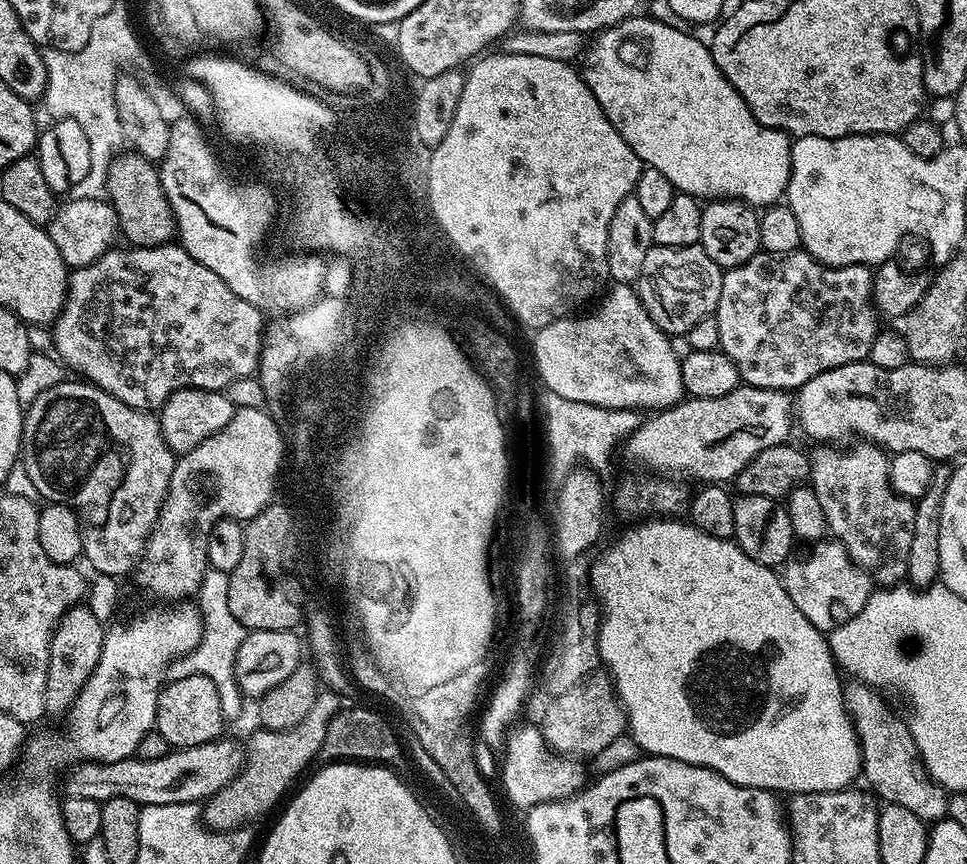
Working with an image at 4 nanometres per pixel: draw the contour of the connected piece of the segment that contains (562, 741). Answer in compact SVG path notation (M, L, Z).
M589 675L570 690L557 695L545 710L542 735L545 745L553 753L569 758L591 758L608 743L614 742L614 738L625 735L624 705L620 703L611 679L607 675L598 675Z

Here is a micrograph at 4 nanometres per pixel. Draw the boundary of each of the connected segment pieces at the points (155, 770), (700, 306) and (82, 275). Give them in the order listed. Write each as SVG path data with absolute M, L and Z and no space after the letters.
M221 738L219 740L211 740L210 742L206 742L202 746L190 746L189 748L178 748L175 750L170 750L167 752L165 756L162 758L150 758L149 760L142 760L139 758L129 758L127 760L119 760L118 762L102 762L99 764L97 760L86 760L80 763L77 763L75 767L71 769L67 773L68 781L63 781L62 784L62 792L65 797L77 796L78 798L94 798L98 801L109 800L110 798L130 798L134 801L135 804L139 804L141 806L147 806L150 804L195 804L197 802L203 802L208 799L208 797L212 796L218 790L222 790L226 787L226 785L232 781L240 772L240 769L244 766L244 757L246 755L246 748L243 743L240 744L236 740L228 740L229 738Z
M699 244L682 246L653 246L642 262L639 278L640 301L644 309L654 318L656 325L667 332L669 337L683 336L702 318L713 315L722 294L725 269L719 268Z
M169 242L160 248L124 246L121 252L116 251L109 250L95 263L86 265L85 268L75 269L69 275L68 296L64 300L64 311L56 317L50 328L52 340L56 343L55 355L71 371L73 368L77 372L73 372L77 377L96 385L104 392L109 392L113 398L126 406L141 410L159 410L175 392L183 388L201 388L218 392L227 390L236 380L257 375L266 327L266 320L263 320L265 317L257 305L242 302L242 298L238 298L238 294L234 294L234 290L230 290L230 286L226 286L226 282L222 282L222 278L218 278L218 274L214 274L214 270L206 270L206 266L202 266L202 262L190 258L188 251L175 243Z

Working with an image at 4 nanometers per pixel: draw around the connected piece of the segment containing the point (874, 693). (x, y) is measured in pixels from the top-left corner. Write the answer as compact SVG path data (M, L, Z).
M855 682L843 689L844 707L848 709L848 717L852 720L852 726L856 729L856 736L860 740L860 759L862 761L863 779L868 779L872 783L871 791L875 793L881 801L906 806L913 814L918 814L925 822L935 822L947 817L949 793L938 782L930 778L922 758L918 754L918 746L914 742L911 730L908 729L908 721L903 715L895 716L892 708L883 700L881 693L877 689L863 683Z

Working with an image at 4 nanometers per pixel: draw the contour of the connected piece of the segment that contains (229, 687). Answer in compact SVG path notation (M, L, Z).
M209 574L205 576L198 593L199 611L202 613L204 629L200 635L200 641L194 651L179 660L173 660L168 665L166 673L168 680L178 678L190 678L191 676L205 676L214 682L218 690L218 698L222 702L222 710L225 717L232 718L240 712L240 707L246 703L239 686L236 684L236 655L238 648L242 646L246 635L246 629L238 618L230 610L230 598L228 597L228 576L224 574Z

